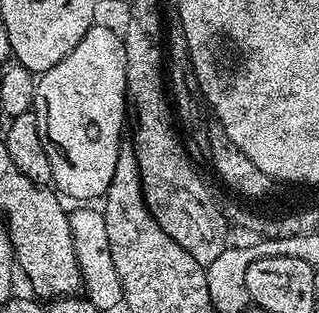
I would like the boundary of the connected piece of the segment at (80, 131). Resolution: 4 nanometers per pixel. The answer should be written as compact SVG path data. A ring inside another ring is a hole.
M95 23L90 26L89 31L80 39L80 43L76 43L76 47L72 47L72 51L68 51L68 55L64 55L64 59L60 59L60 63L56 63L56 67L52 67L44 74L37 78L38 86L36 87L36 95L34 96L34 108L32 112L36 115L36 123L40 123L40 139L44 143L44 151L48 151L48 159L52 163L52 185L55 190L63 198L78 201L74 203L94 203L94 200L105 198L108 187L112 183L112 175L116 171L116 159L118 158L119 149L123 148L122 141L122 124L128 121L128 98L126 96L126 56L124 55L124 43L120 36L119 30L116 28L109 29L106 25Z

